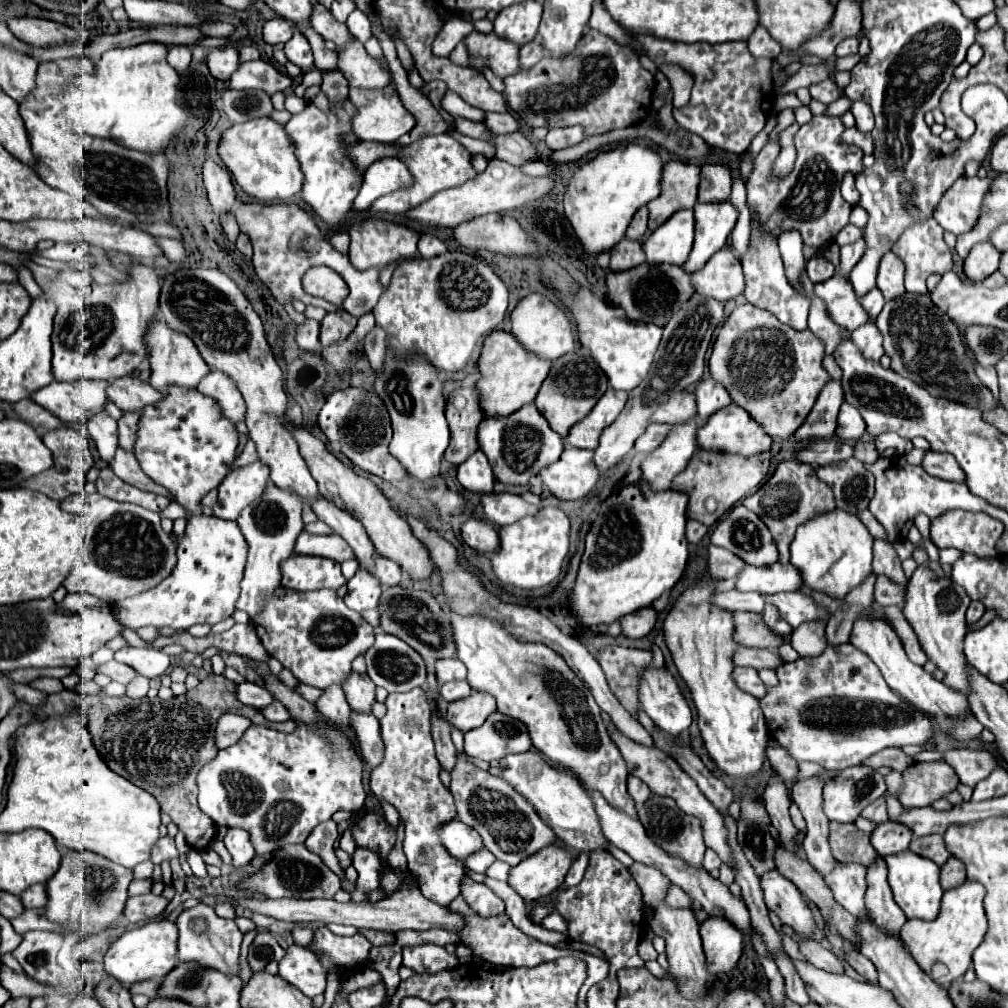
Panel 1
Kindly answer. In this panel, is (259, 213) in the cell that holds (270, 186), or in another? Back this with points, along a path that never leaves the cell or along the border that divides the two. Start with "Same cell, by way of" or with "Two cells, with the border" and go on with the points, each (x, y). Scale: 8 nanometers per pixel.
Two cells, with the border (257, 201), (262, 202), (263, 204), (286, 203), (292, 201)

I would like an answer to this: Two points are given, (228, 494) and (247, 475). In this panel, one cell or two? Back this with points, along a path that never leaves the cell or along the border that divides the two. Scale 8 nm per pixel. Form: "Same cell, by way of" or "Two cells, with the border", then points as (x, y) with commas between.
Same cell, by way of (236, 486)

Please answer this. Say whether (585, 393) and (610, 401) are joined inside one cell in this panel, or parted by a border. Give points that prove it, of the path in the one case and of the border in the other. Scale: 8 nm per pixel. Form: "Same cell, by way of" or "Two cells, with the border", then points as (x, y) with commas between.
Two cells, with the border (564, 439), (567, 437), (571, 426), (583, 420), (593, 409), (593, 406), (597, 405), (601, 396), (608, 390), (608, 387)

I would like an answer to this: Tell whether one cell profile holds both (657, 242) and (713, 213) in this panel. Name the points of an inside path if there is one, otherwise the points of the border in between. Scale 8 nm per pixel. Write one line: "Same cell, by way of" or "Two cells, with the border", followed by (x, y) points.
Two cells, with the border (683, 267), (683, 264), (685, 264), (685, 262), (687, 261), (687, 258), (689, 257), (689, 254), (691, 253), (694, 244), (694, 209)

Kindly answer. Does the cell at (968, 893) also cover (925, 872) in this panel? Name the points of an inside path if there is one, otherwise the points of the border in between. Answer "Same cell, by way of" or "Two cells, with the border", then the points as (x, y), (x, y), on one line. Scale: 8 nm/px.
Two cells, with the border (908, 919), (919, 919), (926, 921), (936, 920), (940, 912), (940, 905), (942, 902), (944, 891)

